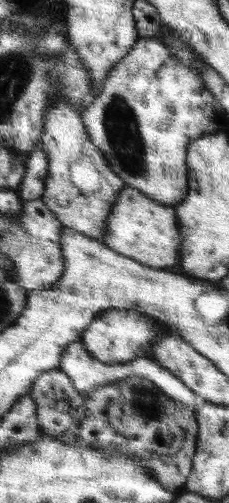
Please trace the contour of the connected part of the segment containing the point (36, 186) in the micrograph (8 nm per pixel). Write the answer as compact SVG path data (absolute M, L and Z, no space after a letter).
M34 149L27 157L26 170L22 182L17 187L22 201L39 199L44 192L44 181L47 175L48 159L44 150Z

